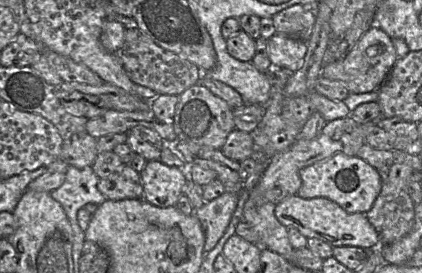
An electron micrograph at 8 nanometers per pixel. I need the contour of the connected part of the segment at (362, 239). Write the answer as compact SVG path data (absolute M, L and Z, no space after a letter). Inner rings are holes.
M287 196L275 207L275 216L287 228L295 228L307 238L317 238L332 247L356 246L367 250L380 246L380 236L365 213L348 213L328 198L304 199Z

